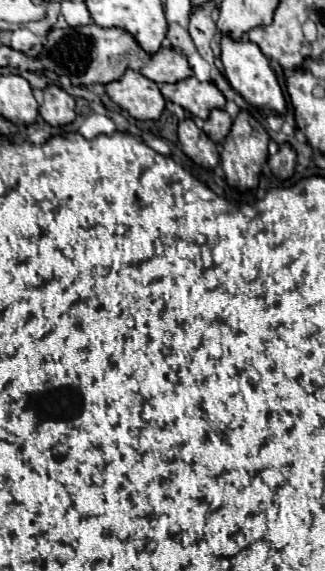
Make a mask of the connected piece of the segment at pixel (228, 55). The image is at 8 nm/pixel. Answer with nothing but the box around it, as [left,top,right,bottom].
[220,34,286,114]

